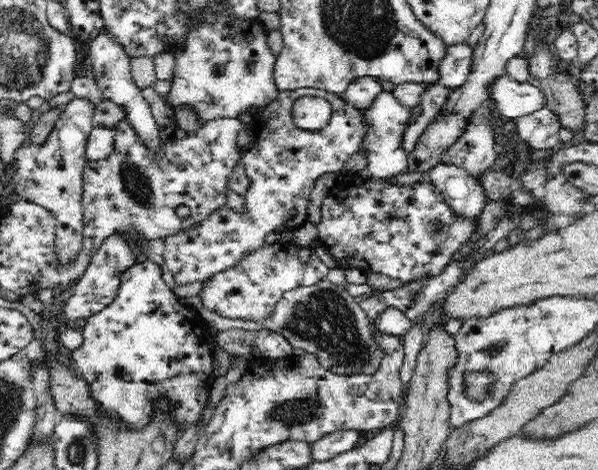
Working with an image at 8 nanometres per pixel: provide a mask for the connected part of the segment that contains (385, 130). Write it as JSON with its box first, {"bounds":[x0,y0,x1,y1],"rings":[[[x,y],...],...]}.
{"bounds":[363,90,411,177],"rings":[[[382,90],[375,98],[373,104],[367,111],[369,121],[369,134],[363,142],[363,148],[367,151],[367,174],[375,177],[388,177],[394,174],[401,174],[405,162],[405,153],[401,149],[400,134],[407,128],[408,119],[411,115],[409,109],[402,107],[390,92]]]}

